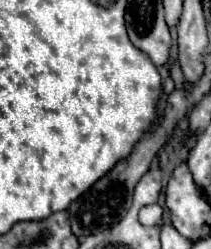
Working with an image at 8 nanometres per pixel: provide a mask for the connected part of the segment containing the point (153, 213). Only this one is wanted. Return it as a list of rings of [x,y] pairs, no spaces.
[[[145,206],[145,208],[141,208],[139,220],[141,220],[141,224],[145,224],[145,226],[155,226],[155,224],[159,224],[159,222],[161,222],[161,208],[157,208],[157,206]]]

